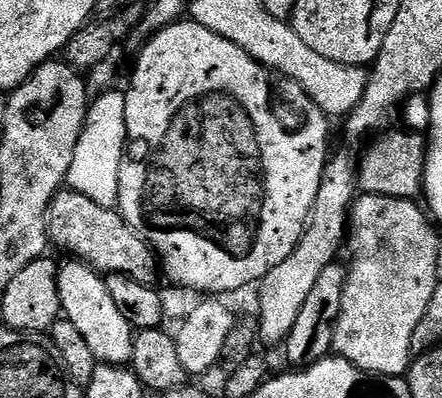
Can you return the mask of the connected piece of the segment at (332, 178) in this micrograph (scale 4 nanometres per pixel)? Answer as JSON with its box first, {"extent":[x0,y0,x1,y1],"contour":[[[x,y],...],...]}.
{"extent":[258,151,357,344],"contour":[[[347,151],[334,152],[327,168],[321,177],[321,189],[317,189],[317,201],[311,210],[311,218],[307,220],[307,230],[304,231],[301,241],[258,284],[259,290],[259,341],[260,344],[286,344],[289,333],[301,314],[301,308],[313,290],[314,283],[325,269],[325,265],[336,262],[339,246],[344,246],[345,236],[349,231],[349,216],[351,205],[357,198],[357,159]]]}

